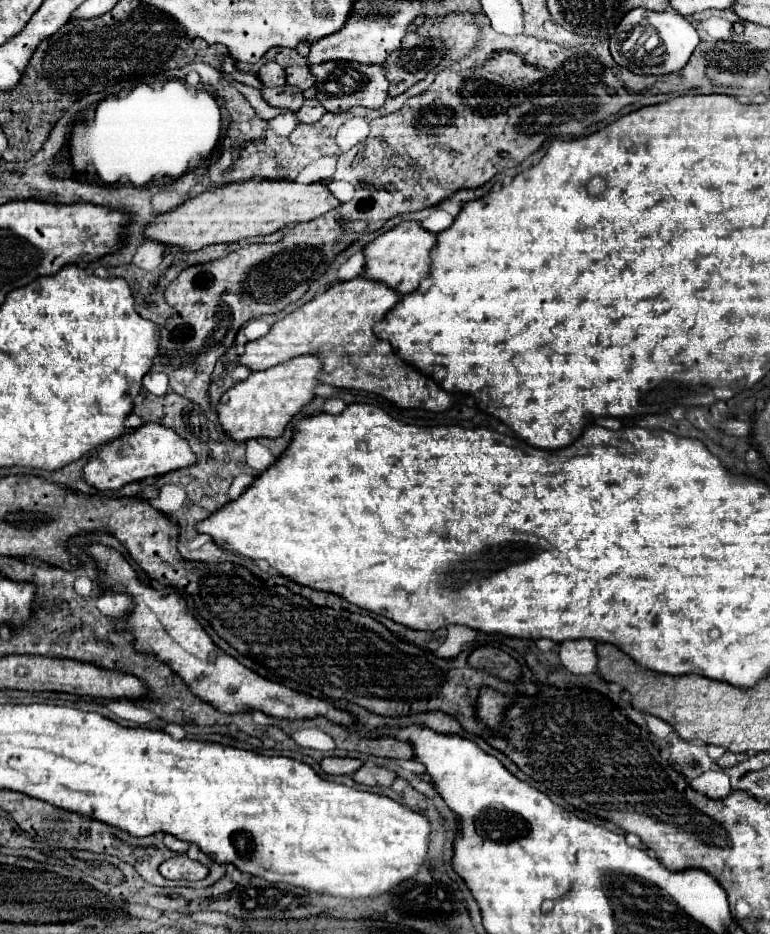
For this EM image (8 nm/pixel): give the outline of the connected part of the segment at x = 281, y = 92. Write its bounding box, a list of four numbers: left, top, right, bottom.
[262,84,304,112]

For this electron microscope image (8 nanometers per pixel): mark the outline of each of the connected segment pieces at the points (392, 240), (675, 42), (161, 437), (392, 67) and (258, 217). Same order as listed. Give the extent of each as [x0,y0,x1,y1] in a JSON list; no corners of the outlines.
[[364,220,438,294],[610,8,700,76],[84,422,196,490],[384,32,444,96],[142,180,340,252]]

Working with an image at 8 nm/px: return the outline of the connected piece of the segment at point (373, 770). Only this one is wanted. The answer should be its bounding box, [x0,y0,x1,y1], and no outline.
[354,766,396,786]

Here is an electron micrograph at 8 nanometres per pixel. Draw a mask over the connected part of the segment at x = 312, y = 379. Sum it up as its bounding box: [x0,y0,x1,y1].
[218,354,322,442]

